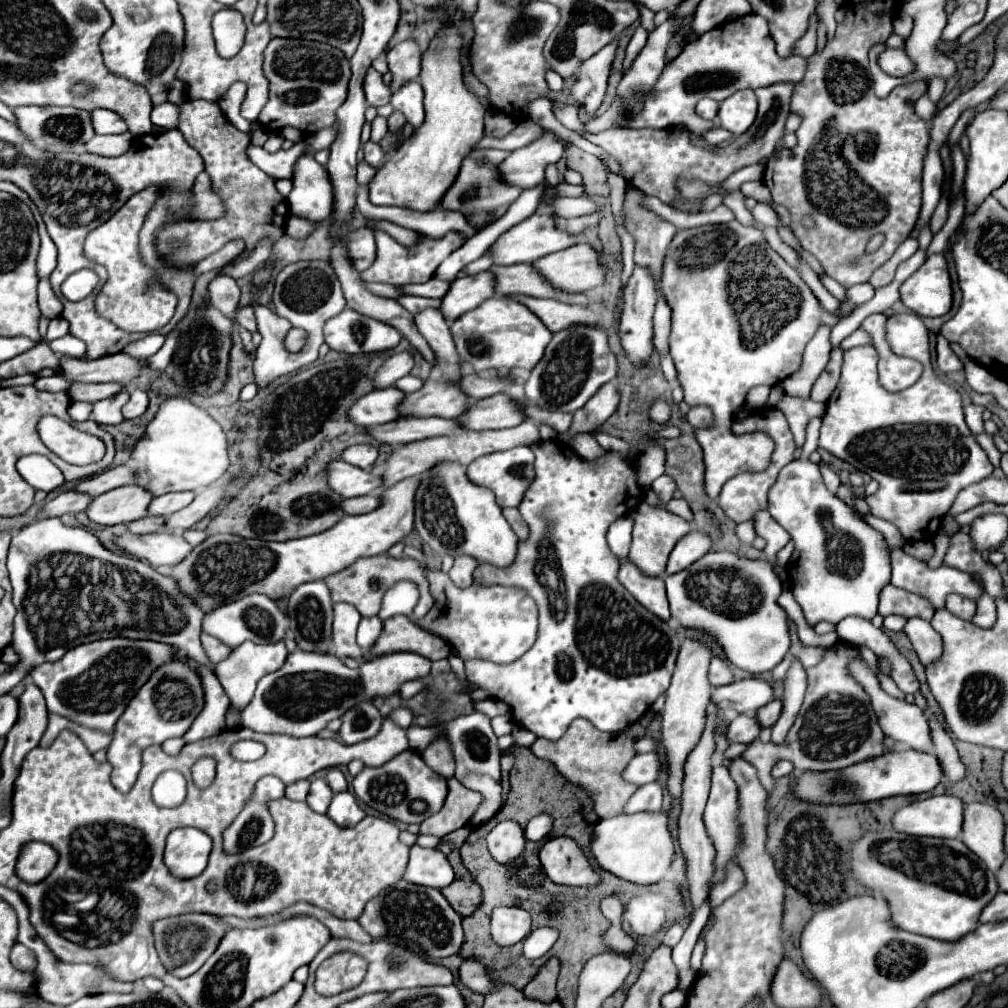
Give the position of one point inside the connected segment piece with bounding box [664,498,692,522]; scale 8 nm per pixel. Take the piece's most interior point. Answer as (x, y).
(677, 506)

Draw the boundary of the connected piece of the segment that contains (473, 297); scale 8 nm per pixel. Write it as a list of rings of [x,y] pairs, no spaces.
[[[490,270],[478,272],[474,276],[458,278],[450,284],[448,294],[442,298],[442,314],[446,320],[456,320],[468,310],[478,308],[484,300],[496,294],[496,278]]]

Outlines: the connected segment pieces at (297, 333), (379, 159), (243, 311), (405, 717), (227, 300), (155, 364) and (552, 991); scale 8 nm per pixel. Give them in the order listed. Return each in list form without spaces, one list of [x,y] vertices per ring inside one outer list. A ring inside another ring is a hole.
[[[292,328],[286,336],[286,348],[290,352],[298,352],[304,348],[304,344],[306,344],[306,332],[300,328]]]
[[[366,142],[364,146],[364,160],[372,166],[372,168],[380,168],[382,162],[386,160],[380,144],[374,144],[374,142]]]
[[[246,306],[246,308],[238,308],[238,312],[236,312],[236,318],[238,318],[238,324],[240,326],[244,326],[248,332],[258,332],[258,328],[256,328],[256,318],[254,318],[254,310],[252,310],[252,306]]]
[[[396,708],[394,712],[388,714],[388,718],[392,718],[402,728],[408,728],[412,724],[412,712],[408,708]]]
[[[214,278],[214,282],[210,282],[210,298],[212,298],[212,306],[226,314],[226,316],[232,316],[234,310],[238,308],[238,302],[240,302],[240,288],[236,284],[236,280],[232,278]]]
[[[172,330],[168,336],[166,336],[166,342],[164,342],[164,346],[154,354],[154,356],[150,356],[150,368],[158,368],[158,370],[164,370],[168,364],[170,364],[170,358],[172,358],[172,354],[174,354],[174,350],[176,350],[176,344],[178,344],[178,330]]]
[[[550,958],[540,972],[534,976],[532,982],[526,984],[522,990],[526,998],[530,1000],[540,1000],[540,1002],[554,1002],[556,1000],[556,978],[558,978],[560,962],[556,958]]]

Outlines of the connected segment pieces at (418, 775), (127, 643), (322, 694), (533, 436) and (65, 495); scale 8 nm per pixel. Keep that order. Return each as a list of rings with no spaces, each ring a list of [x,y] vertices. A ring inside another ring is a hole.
[[[412,750],[398,754],[396,758],[392,758],[380,768],[364,768],[354,778],[352,788],[354,788],[354,794],[364,804],[406,824],[412,824],[412,822],[420,824],[430,814],[436,814],[442,808],[442,802],[446,800],[446,790],[448,790],[446,780],[440,778],[434,770],[430,770],[424,764],[424,760]]]
[[[108,638],[88,644],[80,644],[68,650],[58,662],[44,662],[30,670],[32,682],[42,690],[48,710],[56,712],[72,722],[86,728],[96,728],[112,732],[114,724],[126,710],[134,692],[150,678],[150,674],[172,656],[174,646],[150,642],[150,640],[128,640],[128,638]],[[108,656],[108,670],[106,670]]]
[[[296,650],[286,658],[282,668],[266,674],[258,682],[256,694],[242,714],[242,726],[264,734],[288,734],[296,738],[314,736],[324,730],[330,720],[340,718],[358,702],[398,694],[404,682],[424,678],[430,672],[430,666],[432,662],[418,654],[396,652],[376,656],[352,670],[346,668],[334,654]]]
[[[530,420],[522,422],[520,426],[514,428],[504,428],[504,430],[486,430],[486,432],[456,432],[450,436],[436,436],[436,438],[428,438],[428,440],[420,440],[420,442],[412,442],[412,444],[404,444],[398,446],[392,456],[386,462],[386,472],[382,474],[384,486],[390,488],[396,482],[408,478],[408,476],[418,476],[426,470],[430,470],[432,466],[436,466],[442,460],[454,460],[458,464],[468,466],[468,462],[472,462],[474,458],[480,458],[484,454],[492,454],[492,452],[500,452],[500,450],[510,450],[512,446],[530,446],[532,442],[538,442],[540,434],[538,434],[538,426],[532,424]]]
[[[76,490],[62,492],[44,506],[44,510],[40,512],[38,518],[52,518],[52,516],[62,516],[66,512],[80,512],[80,510],[86,510],[86,506],[90,506],[92,500],[94,500],[94,496],[82,494]]]

